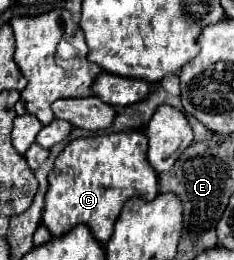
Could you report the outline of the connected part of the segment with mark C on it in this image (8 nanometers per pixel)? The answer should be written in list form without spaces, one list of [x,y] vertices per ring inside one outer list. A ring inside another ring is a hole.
[[[114,132],[114,134],[104,134],[104,136],[94,136],[94,138],[76,138],[72,140],[56,158],[54,170],[48,176],[48,192],[46,192],[46,204],[44,204],[44,214],[42,222],[48,226],[52,236],[62,236],[68,230],[72,230],[76,224],[88,224],[92,234],[96,236],[98,242],[108,242],[114,230],[114,222],[128,198],[134,194],[150,200],[156,198],[158,194],[158,176],[156,170],[148,164],[146,160],[146,146],[148,138],[144,132]]]

